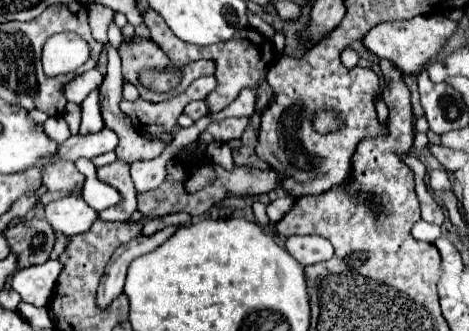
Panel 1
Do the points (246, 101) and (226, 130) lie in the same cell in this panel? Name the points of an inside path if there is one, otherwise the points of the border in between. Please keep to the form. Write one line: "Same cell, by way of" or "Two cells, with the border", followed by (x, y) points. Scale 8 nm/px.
Two cells, with the border (213, 122), (219, 123), (227, 118), (233, 117), (250, 117)

